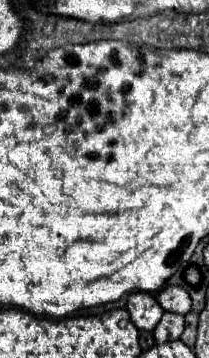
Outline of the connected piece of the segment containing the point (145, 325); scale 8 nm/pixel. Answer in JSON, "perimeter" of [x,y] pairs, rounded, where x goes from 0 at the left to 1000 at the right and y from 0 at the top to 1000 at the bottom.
{"perimeter":[[[689,813],[632,818],[632,824],[612,830],[603,863],[622,869],[632,902],[641,902],[660,919],[699,919],[699,925],[727,925],[727,919],[746,913],[746,902],[766,897],[775,874],[785,874],[775,858],[746,846],[737,824],[689,818]]]}

